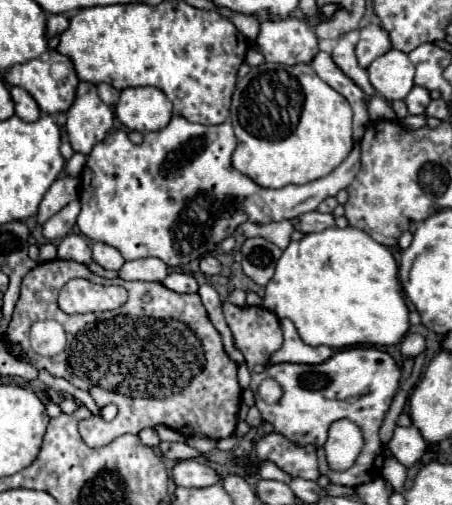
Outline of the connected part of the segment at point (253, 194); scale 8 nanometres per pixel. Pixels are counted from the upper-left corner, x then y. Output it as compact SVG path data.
M173 116L169 126L159 132L147 132L141 144L133 144L123 130L111 132L93 148L93 152L87 156L89 162L81 170L81 212L77 216L81 234L93 242L103 242L117 248L125 260L153 256L163 260L169 268L179 268L213 252L227 238L227 234L237 232L247 222L281 222L317 210L325 198L337 196L339 190L345 190L361 168L361 142L355 142L351 154L331 174L307 184L291 184L279 190L269 190L255 184L251 178L231 166L235 146L237 138L229 122L219 126L203 126L193 124L183 116Z

